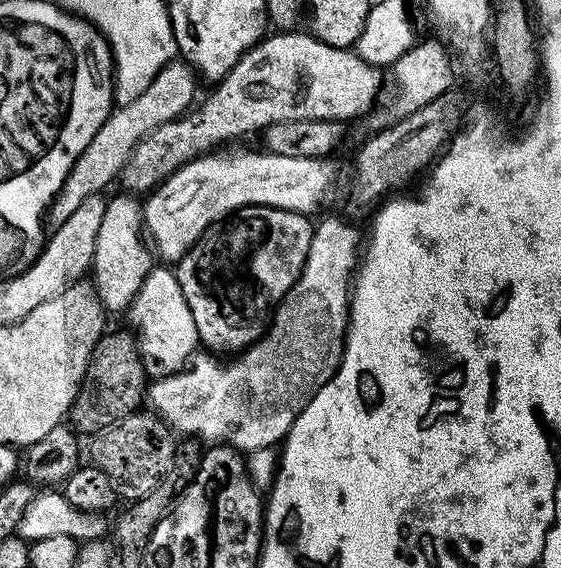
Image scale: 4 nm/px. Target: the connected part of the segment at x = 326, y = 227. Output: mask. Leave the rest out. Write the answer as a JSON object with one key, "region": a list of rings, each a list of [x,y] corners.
{"region":[[[331,216],[321,222],[317,222],[314,227],[314,232],[311,240],[311,248],[308,249],[307,260],[304,262],[304,270],[300,274],[299,280],[290,291],[290,295],[285,298],[277,307],[274,307],[274,312],[271,316],[271,323],[268,325],[265,333],[249,347],[248,350],[242,350],[232,360],[222,361],[220,357],[214,356],[209,352],[201,352],[190,361],[189,365],[184,370],[180,370],[177,374],[167,374],[156,379],[157,383],[150,385],[147,390],[147,402],[150,402],[152,413],[160,418],[170,431],[176,432],[181,436],[188,436],[193,440],[200,440],[205,444],[228,444],[235,447],[236,450],[242,452],[252,452],[257,449],[267,449],[278,445],[284,437],[289,433],[289,430],[298,418],[303,408],[313,398],[315,392],[319,390],[337,371],[341,364],[341,356],[344,350],[345,334],[349,325],[349,307],[351,305],[351,277],[356,271],[359,262],[359,244],[363,242],[363,236],[358,230],[345,220],[341,220],[335,216]]]}

